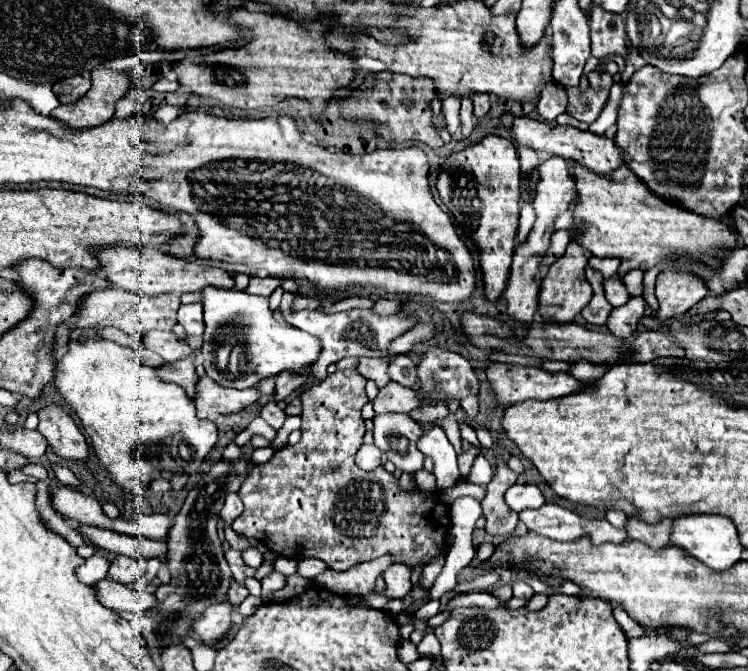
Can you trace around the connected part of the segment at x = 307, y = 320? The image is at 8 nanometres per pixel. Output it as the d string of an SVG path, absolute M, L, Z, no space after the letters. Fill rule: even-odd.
M284 292L280 303L280 313L286 319L286 323L316 335L322 341L322 353L320 359L314 365L314 377L324 379L326 377L326 367L330 363L340 361L342 357L378 357L378 359L388 359L392 361L396 355L390 353L390 343L404 335L406 331L410 331L416 323L418 317L416 315L378 315L372 309L350 309L350 311L342 311L342 313L326 313L322 309L302 309L296 311L292 307L295 295Z

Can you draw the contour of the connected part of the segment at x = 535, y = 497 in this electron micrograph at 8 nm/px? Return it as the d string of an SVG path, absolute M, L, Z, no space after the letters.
M518 483L506 491L506 503L512 511L520 513L524 509L536 509L544 505L544 497L536 485Z

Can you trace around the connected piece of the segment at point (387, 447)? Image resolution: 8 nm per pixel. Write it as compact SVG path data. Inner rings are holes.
M380 413L374 417L374 445L388 453L388 459L404 473L416 473L422 469L424 463L424 455L416 449L416 443L420 439L420 435L424 433L424 429L410 417L404 413Z

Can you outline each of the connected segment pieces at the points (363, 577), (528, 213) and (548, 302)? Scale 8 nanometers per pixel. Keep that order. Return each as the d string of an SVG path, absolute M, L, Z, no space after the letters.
M383 555L374 561L358 564L342 573L324 571L314 581L336 595L369 593L375 584L376 576L390 565L392 565L390 555Z
M532 199L530 201L522 201L522 211L520 211L520 229L518 229L518 239L520 243L526 243L526 237L532 229L536 221L536 215L534 215L534 207L532 207Z
M574 239L568 245L566 253L562 259L558 259L556 265L550 265L542 283L540 283L540 303L538 303L538 313L544 323L572 323L572 319L582 311L584 305L590 303L592 299L592 287L584 277L584 267L588 265L588 259L592 257L590 251L580 247Z

